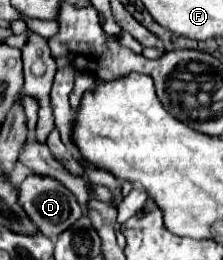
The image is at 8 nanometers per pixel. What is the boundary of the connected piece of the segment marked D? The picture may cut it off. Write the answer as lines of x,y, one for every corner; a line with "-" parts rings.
37,174
27,176
17,186
17,196
19,196
19,204
23,206
27,216
33,220
33,224
37,224
39,234
43,234
51,240
55,240
61,232
71,228
83,216
83,208
75,200
75,196
61,182
57,182
49,176
37,176

